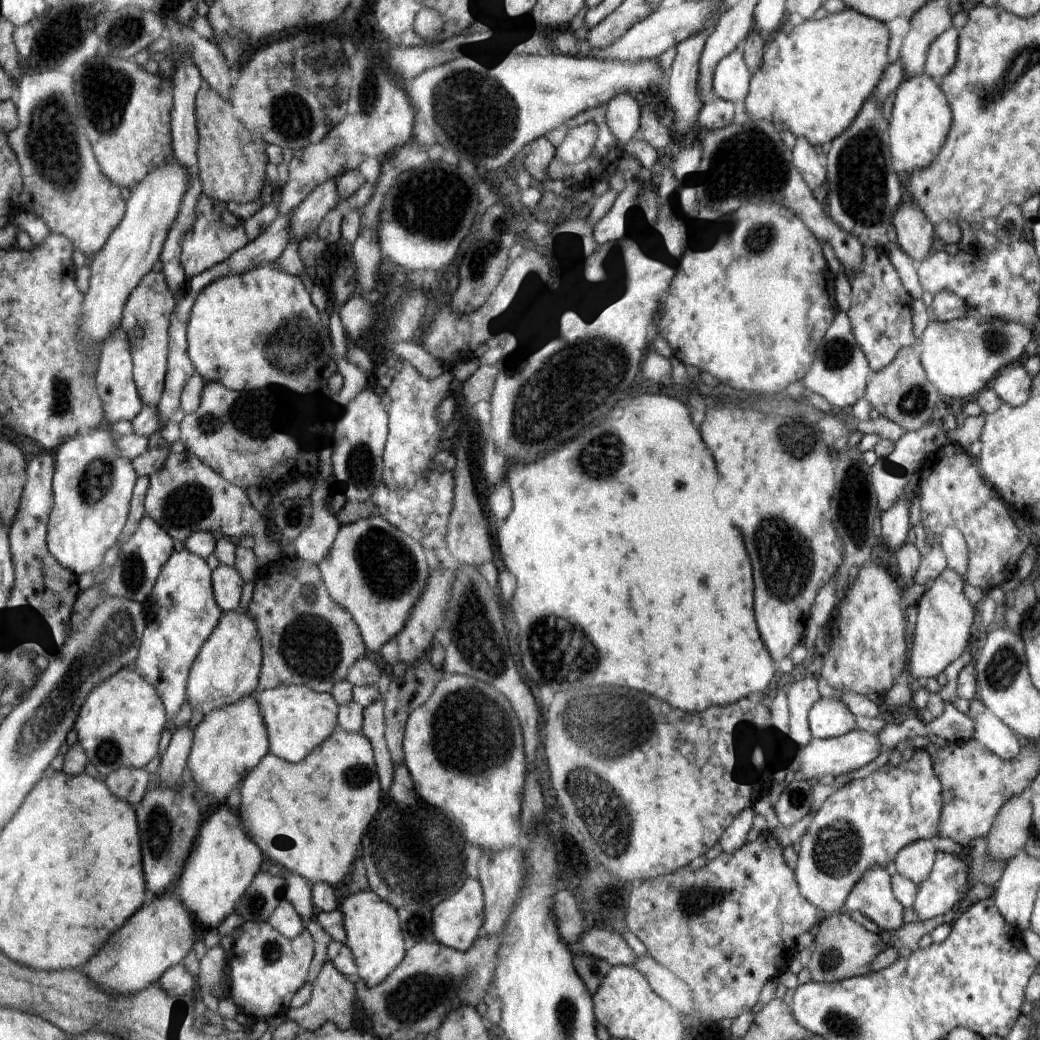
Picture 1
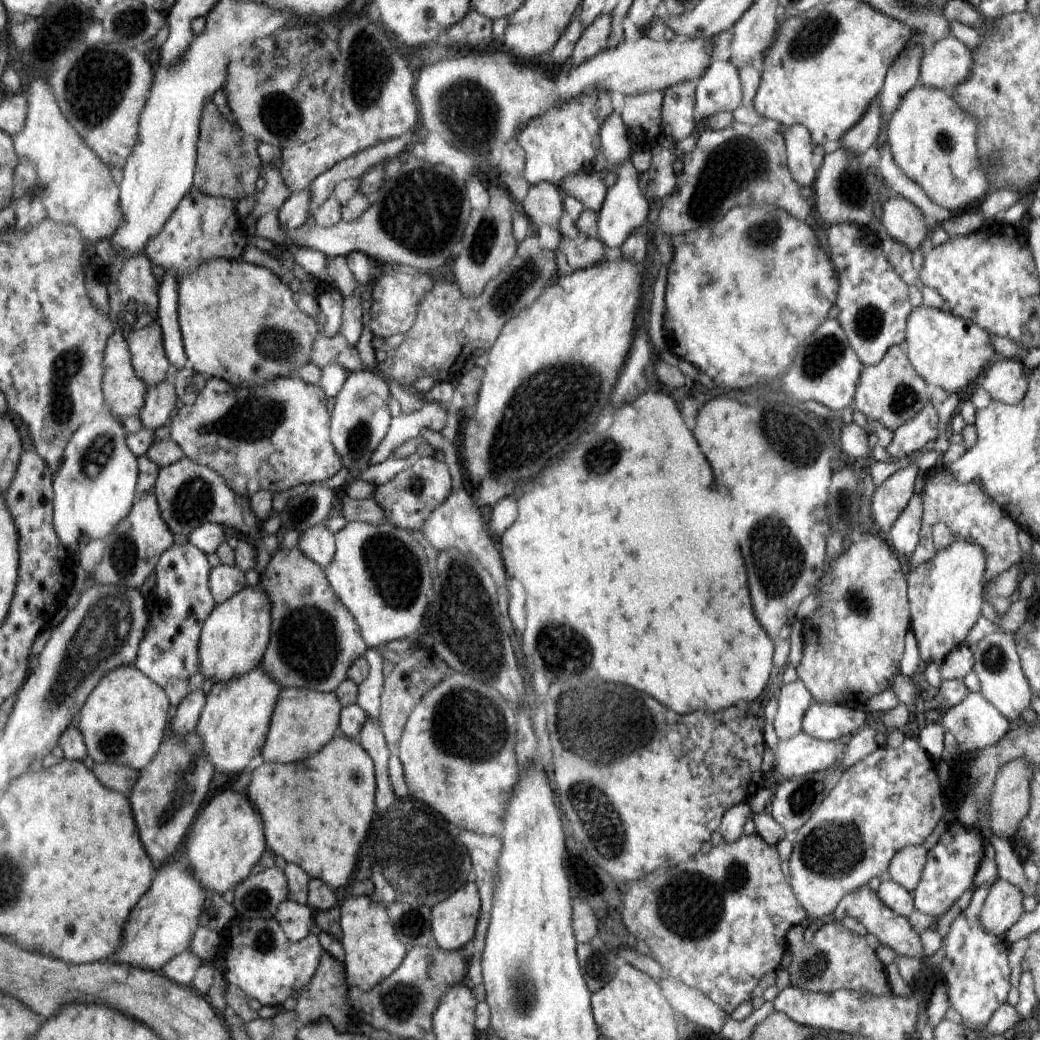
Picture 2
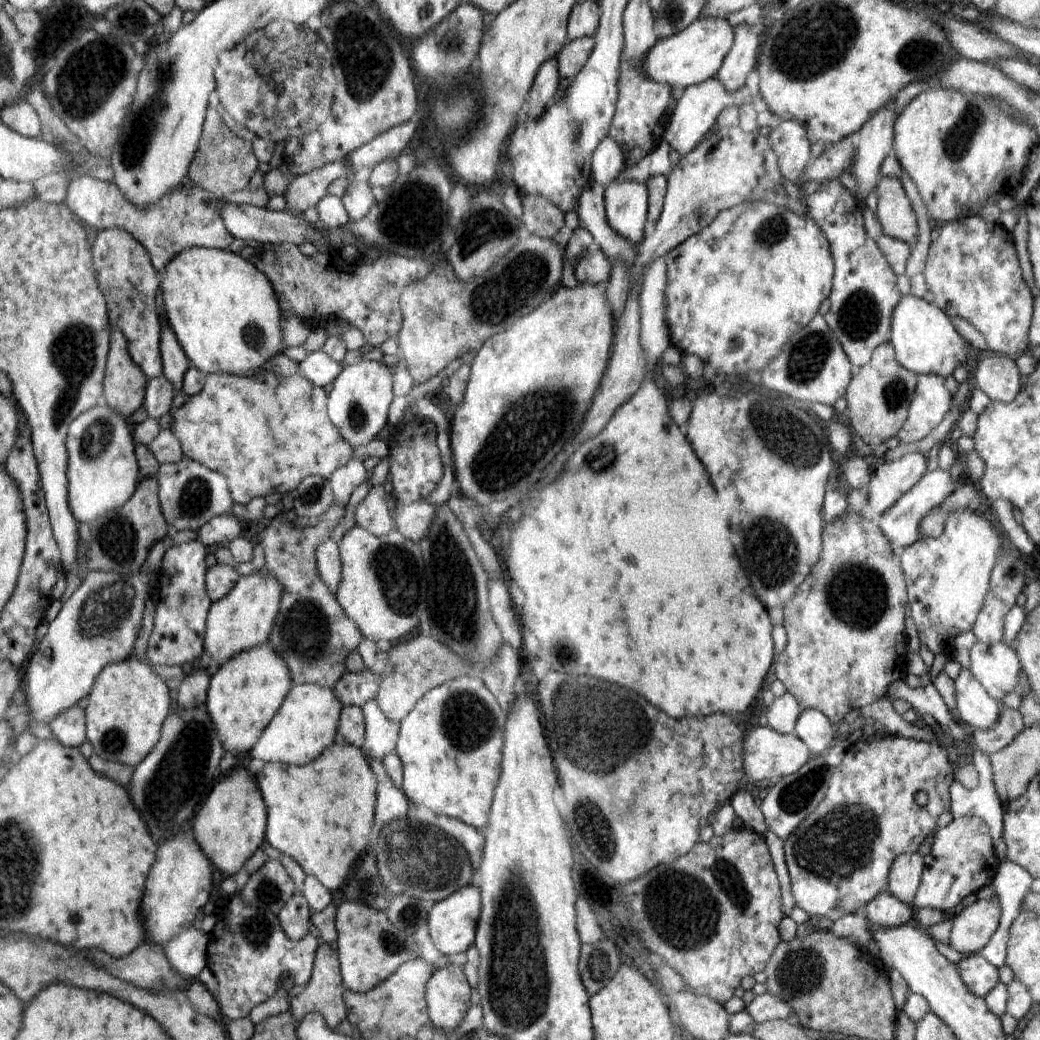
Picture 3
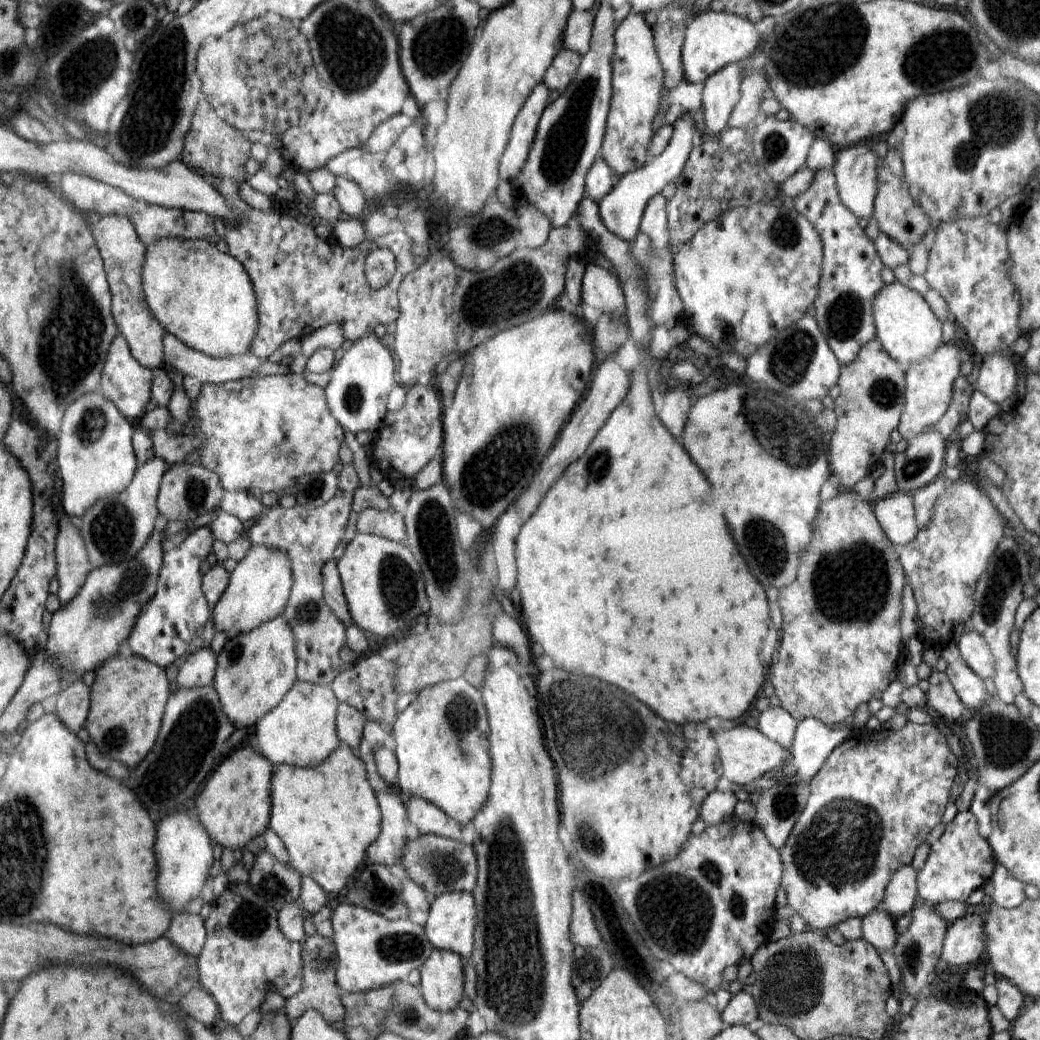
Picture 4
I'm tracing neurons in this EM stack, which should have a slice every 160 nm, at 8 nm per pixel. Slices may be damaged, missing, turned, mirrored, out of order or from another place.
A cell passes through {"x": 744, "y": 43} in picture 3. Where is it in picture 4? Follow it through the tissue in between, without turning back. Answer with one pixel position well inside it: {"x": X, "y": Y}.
{"x": 721, "y": 93}

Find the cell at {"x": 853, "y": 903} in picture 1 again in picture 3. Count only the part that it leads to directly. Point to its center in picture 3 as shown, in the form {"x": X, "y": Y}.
{"x": 911, "y": 950}

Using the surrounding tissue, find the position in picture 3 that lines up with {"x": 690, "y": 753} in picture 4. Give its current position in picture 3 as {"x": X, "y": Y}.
{"x": 690, "y": 753}

